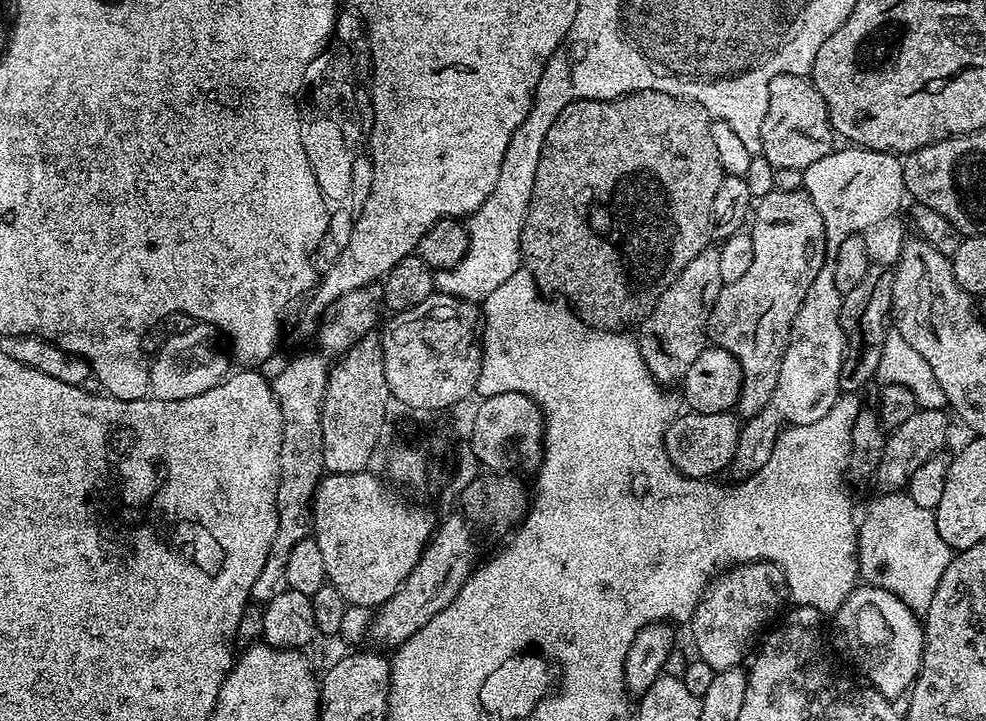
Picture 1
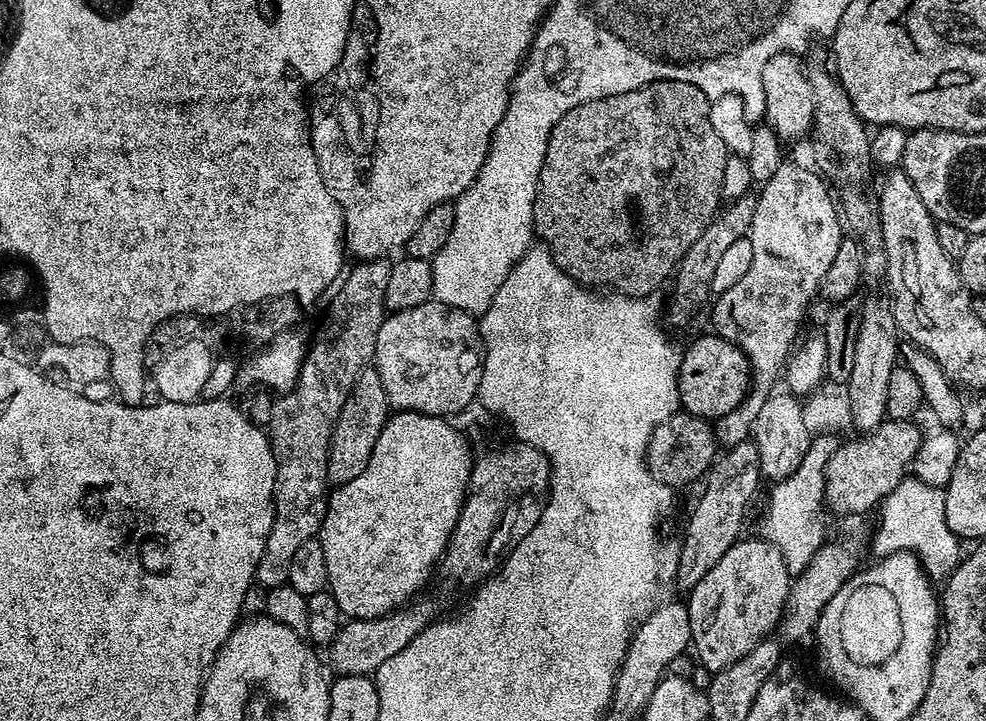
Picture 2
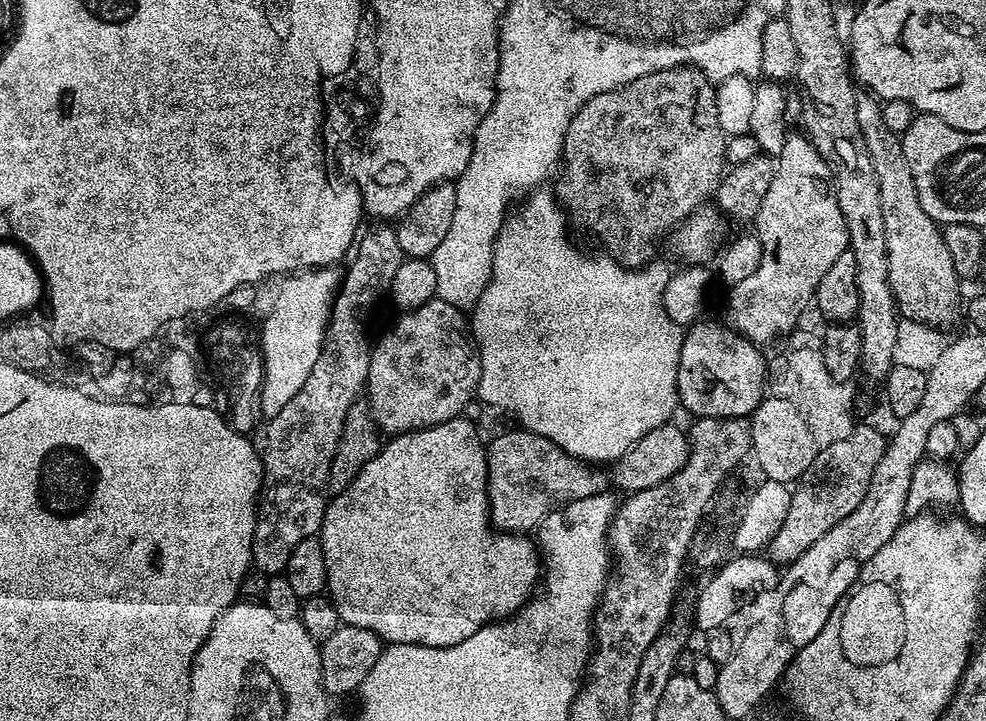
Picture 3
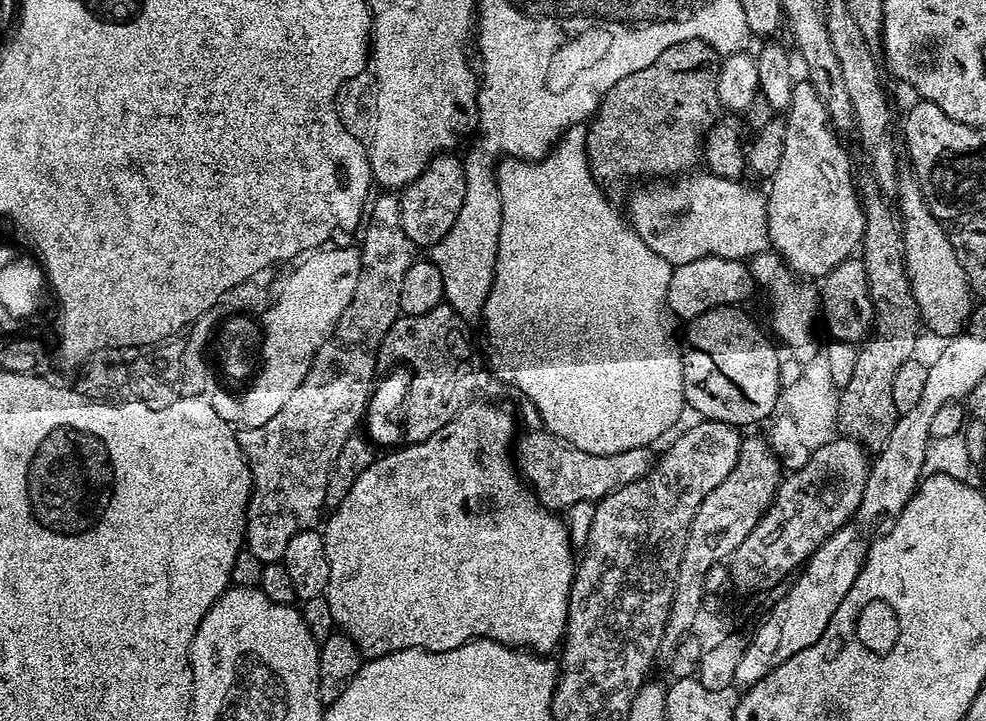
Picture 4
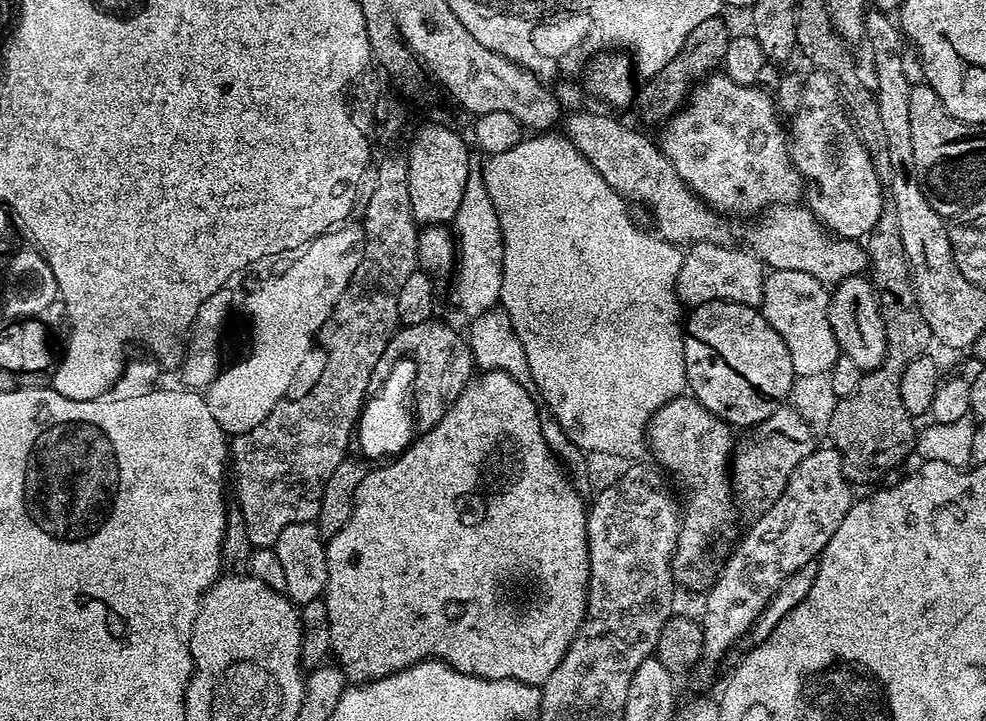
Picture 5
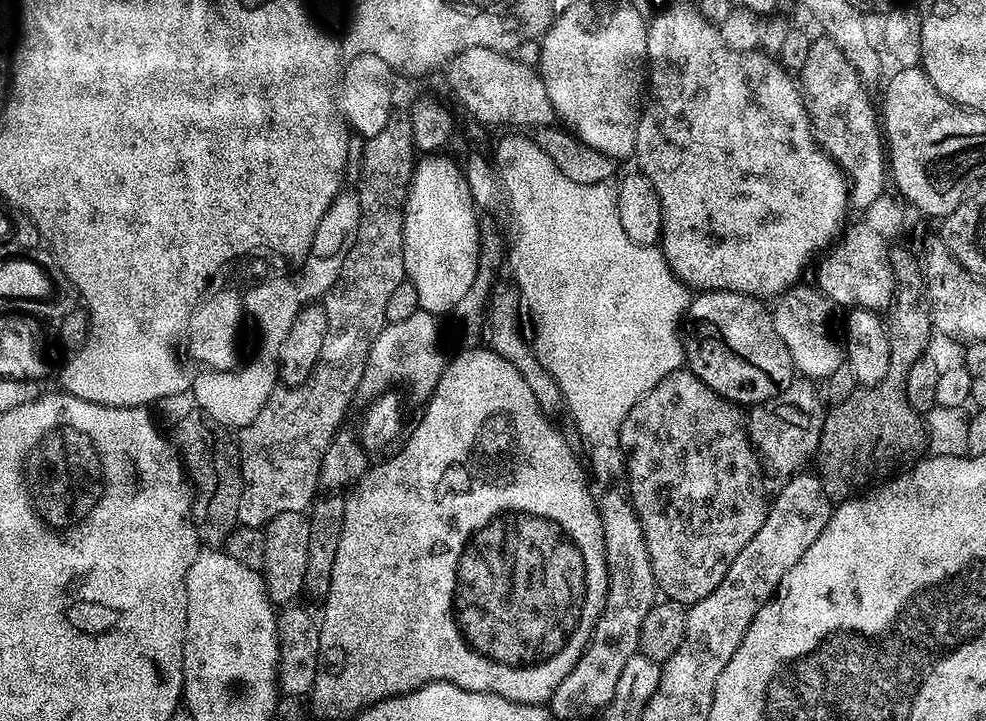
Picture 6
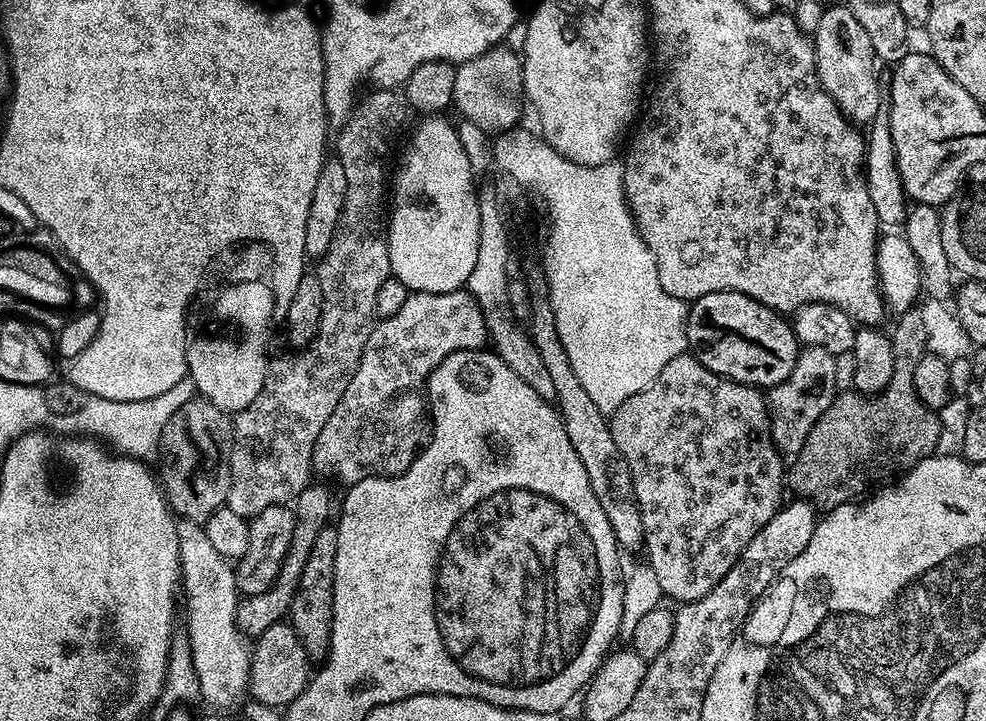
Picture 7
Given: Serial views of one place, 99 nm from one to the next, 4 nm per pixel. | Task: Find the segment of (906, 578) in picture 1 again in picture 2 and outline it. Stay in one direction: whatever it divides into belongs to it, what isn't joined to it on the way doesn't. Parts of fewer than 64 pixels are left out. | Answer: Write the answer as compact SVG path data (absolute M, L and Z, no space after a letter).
M914 475L905 476L894 490L878 505L880 521L872 536L873 557L883 558L895 552L912 552L920 559L920 567L933 581L940 582L956 569L962 559L962 541L946 526L944 488L927 485Z

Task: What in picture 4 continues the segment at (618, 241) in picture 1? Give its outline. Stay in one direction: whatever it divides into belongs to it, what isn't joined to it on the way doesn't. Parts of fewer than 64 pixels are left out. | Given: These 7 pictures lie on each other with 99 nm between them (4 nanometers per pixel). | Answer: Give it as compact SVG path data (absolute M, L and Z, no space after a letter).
M687 40L676 45L675 48L667 48L662 50L662 54L658 54L658 58L654 58L654 62L650 62L650 66L646 66L646 70L638 70L634 74L626 74L626 78L622 78L618 82L614 82L614 86L610 86L610 90L596 107L596 115L591 117L588 129L588 165L592 171L592 176L596 179L597 184L601 186L609 186L608 184L620 184L623 180L632 180L635 176L648 176L644 178L672 178L677 174L687 173L697 163L702 160L702 149L704 146L704 137L707 136L713 125L720 119L722 113L722 105L718 98L718 74L722 63L721 53L716 52L706 42L701 40Z

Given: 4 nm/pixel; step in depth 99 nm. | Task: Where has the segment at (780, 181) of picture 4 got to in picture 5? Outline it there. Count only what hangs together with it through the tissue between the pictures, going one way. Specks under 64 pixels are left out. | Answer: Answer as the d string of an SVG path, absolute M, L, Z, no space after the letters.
M809 72L808 80L806 76L803 81L802 102L790 120L792 166L820 195L820 200L810 204L817 220L829 233L857 241L867 237L878 222L886 206L886 188L849 116L840 85L825 72Z

